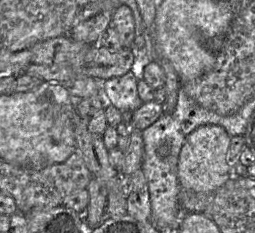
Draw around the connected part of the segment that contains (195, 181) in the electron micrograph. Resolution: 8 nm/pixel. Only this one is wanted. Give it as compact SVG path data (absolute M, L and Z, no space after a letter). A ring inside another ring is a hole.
M202 125L185 140L179 154L177 177L181 188L199 193L214 192L234 176L234 165L228 159L231 136L218 125Z

